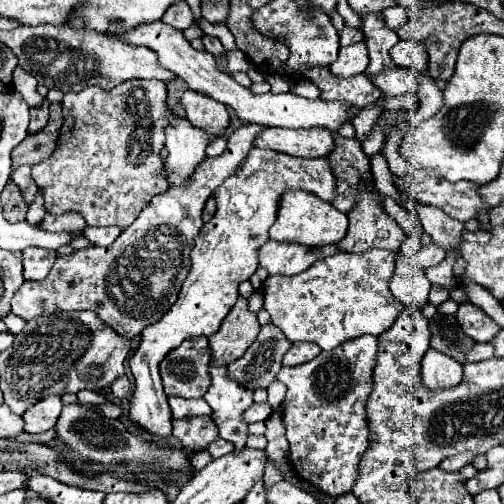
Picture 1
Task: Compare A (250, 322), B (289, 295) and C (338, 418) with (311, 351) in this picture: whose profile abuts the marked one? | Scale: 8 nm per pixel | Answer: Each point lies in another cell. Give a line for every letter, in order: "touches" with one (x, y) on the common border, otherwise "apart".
A: apart
B: touches (309, 342)
C: touches (302, 362)

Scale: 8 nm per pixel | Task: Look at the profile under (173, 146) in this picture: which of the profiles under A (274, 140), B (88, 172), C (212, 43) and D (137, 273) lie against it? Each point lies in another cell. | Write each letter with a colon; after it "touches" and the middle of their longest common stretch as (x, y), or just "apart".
A: apart
B: touches (166, 124)
C: apart
D: touches (190, 176)

